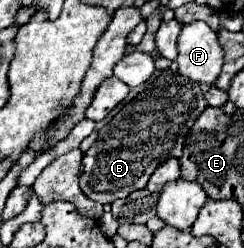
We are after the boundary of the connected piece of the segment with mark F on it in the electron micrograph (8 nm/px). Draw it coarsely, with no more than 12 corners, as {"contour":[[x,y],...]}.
{"contour":[[184,24],[178,72],[214,84],[222,70],[218,34]]}

